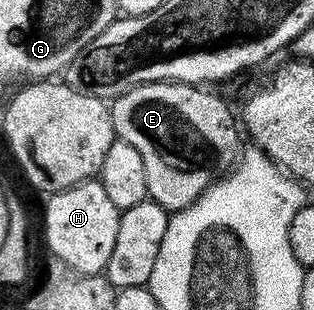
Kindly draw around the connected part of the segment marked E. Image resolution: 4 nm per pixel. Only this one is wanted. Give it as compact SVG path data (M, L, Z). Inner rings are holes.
M152 82L115 96L109 105L115 137L140 150L140 158L144 158L147 197L171 214L195 204L202 191L231 171L240 159L240 128L235 113L230 113L214 90L177 82Z

